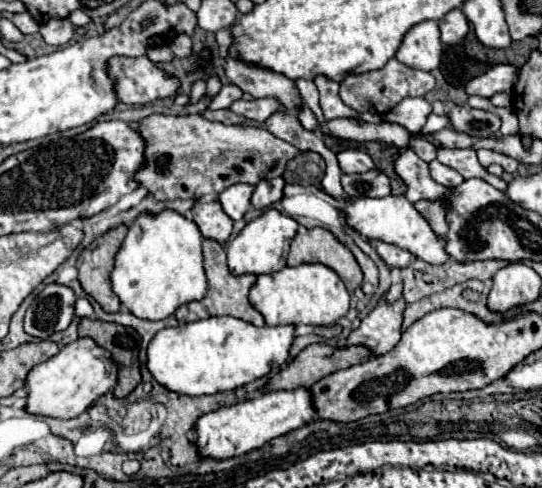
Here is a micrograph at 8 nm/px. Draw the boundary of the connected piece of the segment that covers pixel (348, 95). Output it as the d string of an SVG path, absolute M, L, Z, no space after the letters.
M394 57L378 71L368 71L368 73L360 73L360 75L348 75L340 83L340 99L348 107L352 107L352 109L356 109L360 113L370 111L370 113L382 115L382 111L388 111L390 107L400 103L404 97L424 97L432 89L434 89L432 73L420 71L420 69L412 69L412 67L400 63Z

